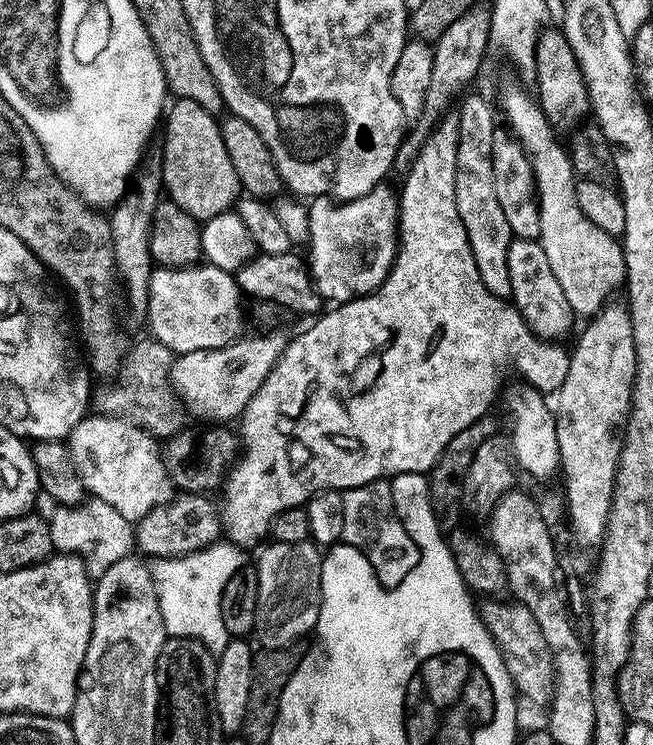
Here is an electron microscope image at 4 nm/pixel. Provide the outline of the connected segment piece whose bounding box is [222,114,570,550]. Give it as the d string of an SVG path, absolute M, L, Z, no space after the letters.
M445 115L444 119L432 129L426 138L422 150L416 155L416 161L407 169L404 189L399 189L400 222L398 225L398 243L396 261L392 263L390 274L384 279L384 285L375 288L369 296L360 296L357 300L346 300L335 305L333 312L325 311L305 332L293 335L284 353L278 358L274 370L258 386L254 398L244 407L239 417L239 435L242 437L242 455L232 466L227 480L222 485L224 504L222 503L222 528L227 539L239 544L245 550L251 550L263 536L269 535L272 520L278 518L291 508L307 505L308 501L318 492L357 488L375 480L383 480L402 474L403 472L427 473L436 464L436 460L446 450L446 442L466 430L478 418L489 415L493 411L492 403L497 403L502 389L505 387L504 375L508 368L517 368L524 377L523 383L531 384L539 392L555 393L566 382L566 370L570 370L570 352L560 342L541 340L532 327L524 320L524 315L503 296L490 294L478 274L478 266L474 262L474 254L470 250L470 242L466 238L466 226L462 226L462 218L458 218L454 182L456 181L456 155L458 154L458 119L455 115Z

